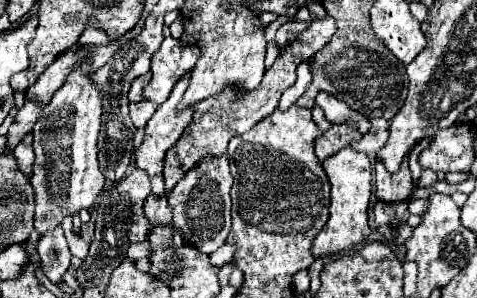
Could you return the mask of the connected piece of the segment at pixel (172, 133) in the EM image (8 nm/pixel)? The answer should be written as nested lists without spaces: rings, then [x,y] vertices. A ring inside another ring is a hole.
[[[185,75],[185,79],[181,79],[181,83],[177,83],[177,87],[173,89],[173,95],[169,95],[169,99],[153,113],[153,117],[147,121],[147,127],[145,127],[145,139],[143,143],[135,149],[135,165],[137,169],[143,169],[149,177],[151,177],[151,195],[153,197],[165,197],[167,191],[165,191],[165,183],[163,183],[163,159],[165,159],[165,153],[169,147],[173,147],[173,143],[177,143],[177,139],[181,137],[181,133],[185,131],[185,127],[189,125],[191,121],[191,109],[189,111],[183,111],[181,115],[177,115],[175,107],[177,103],[181,101],[185,89],[189,85],[189,75]]]

